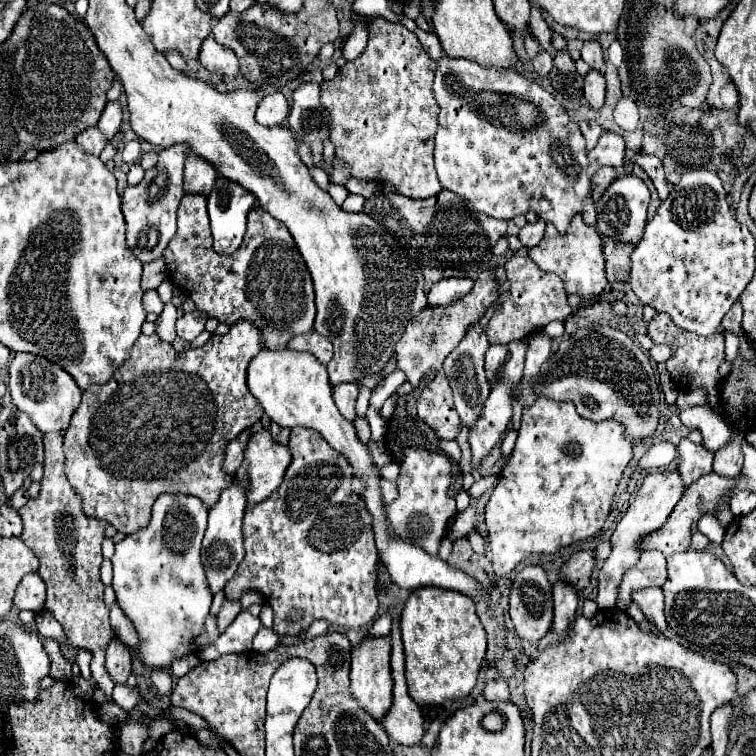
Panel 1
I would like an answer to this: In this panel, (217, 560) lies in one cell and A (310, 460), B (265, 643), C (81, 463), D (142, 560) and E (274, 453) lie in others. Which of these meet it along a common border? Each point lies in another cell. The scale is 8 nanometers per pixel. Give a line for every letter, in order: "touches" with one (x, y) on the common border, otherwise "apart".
A: touches (244, 547)
B: apart
C: touches (220, 493)
D: touches (200, 555)
E: touches (245, 492)

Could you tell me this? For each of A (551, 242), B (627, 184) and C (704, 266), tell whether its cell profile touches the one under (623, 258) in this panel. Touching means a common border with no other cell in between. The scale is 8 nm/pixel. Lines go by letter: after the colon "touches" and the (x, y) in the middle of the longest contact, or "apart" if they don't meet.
A: touches (604, 259)
B: touches (618, 240)
C: touches (630, 263)

